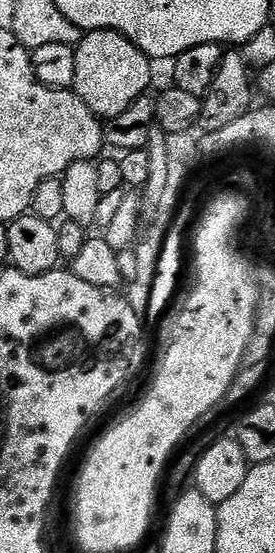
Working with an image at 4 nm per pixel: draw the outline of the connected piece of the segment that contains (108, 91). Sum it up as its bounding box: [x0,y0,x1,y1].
[72,31,152,121]

